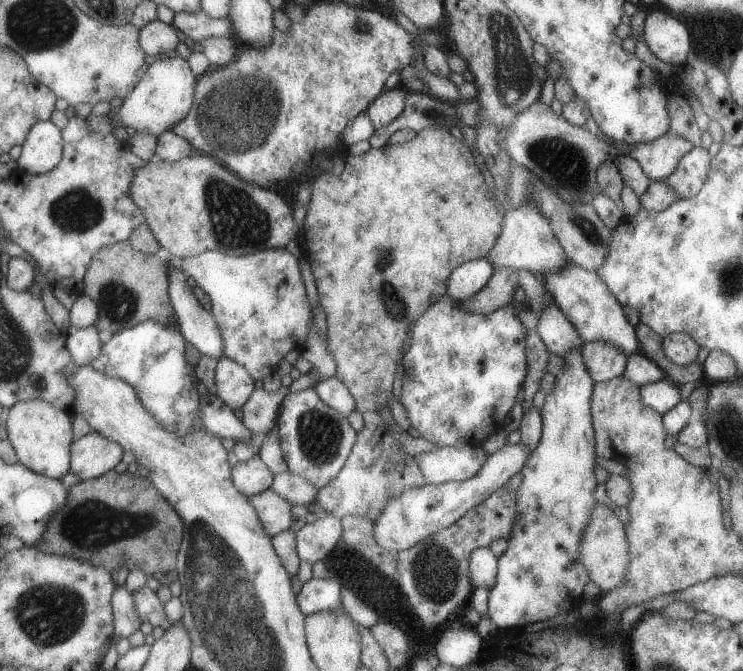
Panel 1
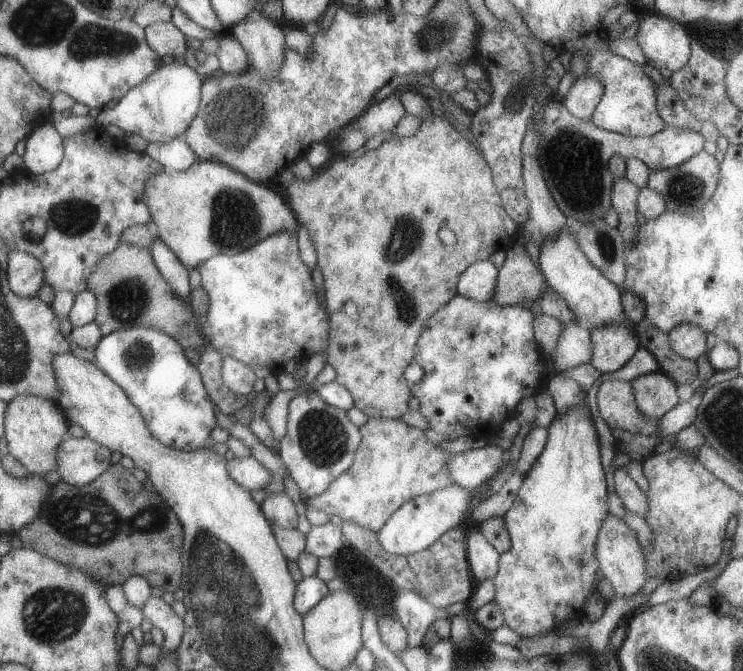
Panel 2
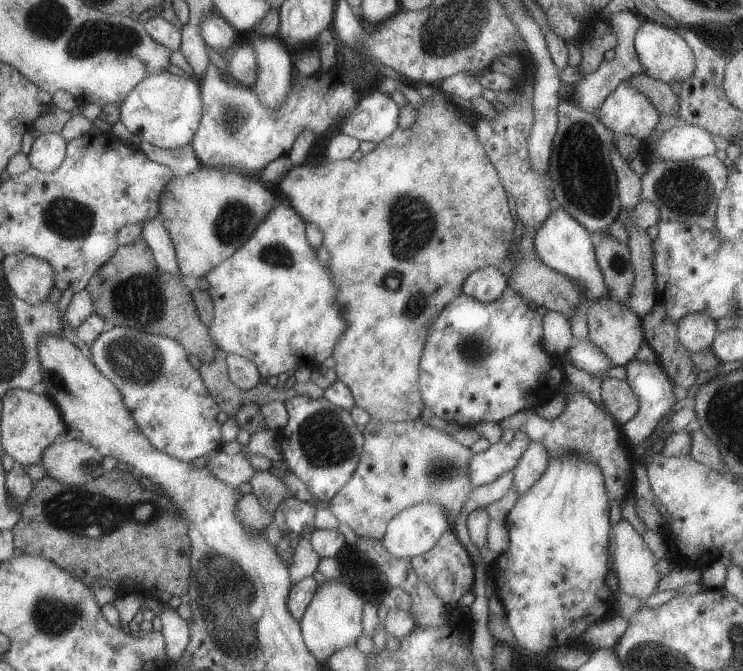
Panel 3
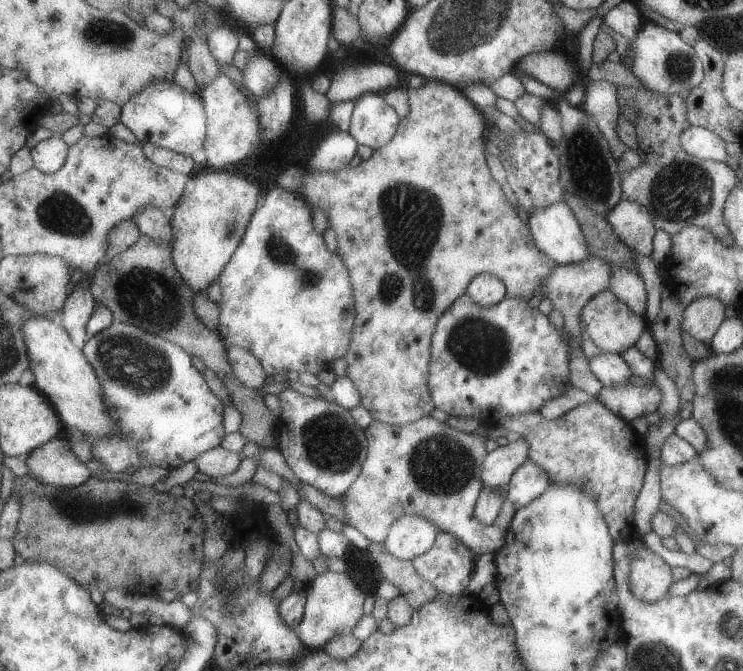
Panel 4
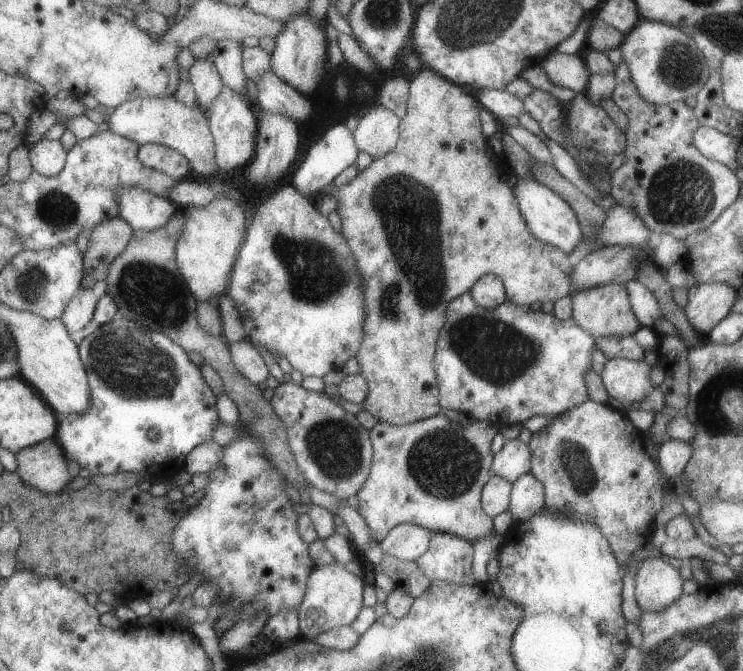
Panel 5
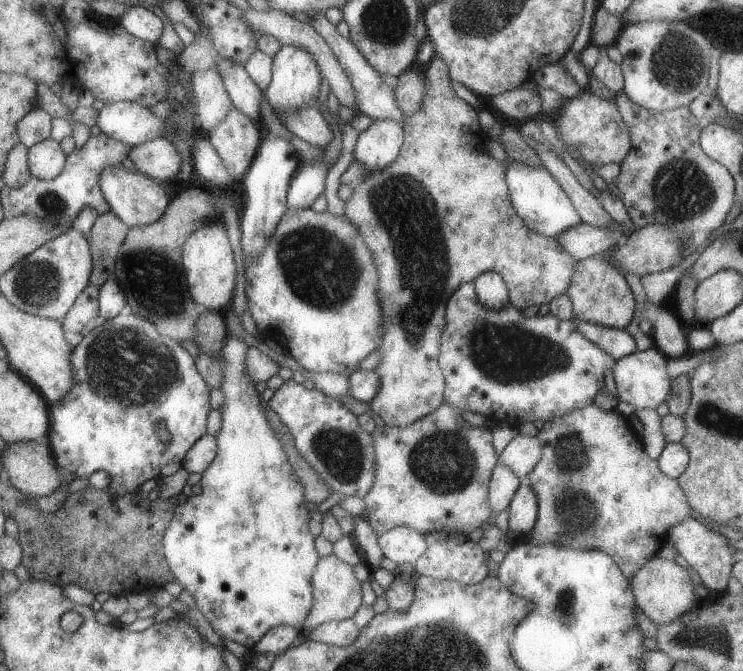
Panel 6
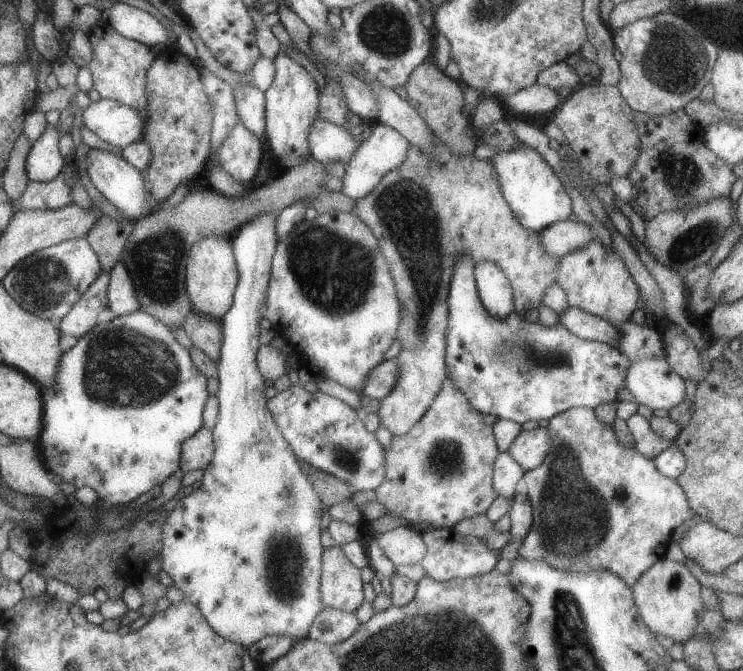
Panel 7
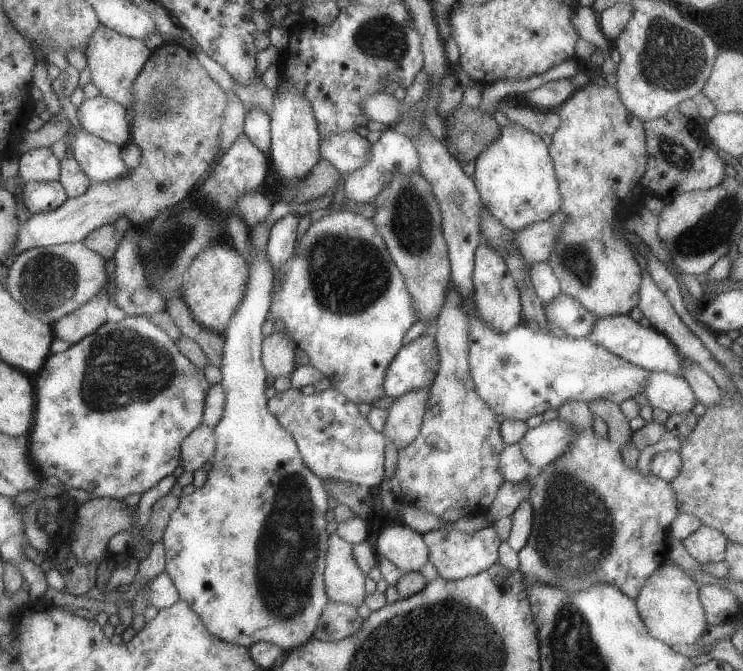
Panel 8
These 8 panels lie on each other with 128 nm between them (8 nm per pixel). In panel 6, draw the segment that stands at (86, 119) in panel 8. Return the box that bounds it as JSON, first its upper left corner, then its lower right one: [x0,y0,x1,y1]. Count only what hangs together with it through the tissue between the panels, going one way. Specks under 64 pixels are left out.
[96,101,168,147]

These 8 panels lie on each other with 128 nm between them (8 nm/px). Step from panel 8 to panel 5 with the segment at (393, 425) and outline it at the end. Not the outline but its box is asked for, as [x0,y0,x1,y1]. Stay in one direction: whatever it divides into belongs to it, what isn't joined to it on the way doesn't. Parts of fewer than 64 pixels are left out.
[325,67,573,425]

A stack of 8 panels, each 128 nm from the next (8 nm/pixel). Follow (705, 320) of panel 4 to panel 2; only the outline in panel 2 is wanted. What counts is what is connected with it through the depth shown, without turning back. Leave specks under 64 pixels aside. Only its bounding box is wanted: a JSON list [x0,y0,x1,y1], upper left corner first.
[669,323,708,360]

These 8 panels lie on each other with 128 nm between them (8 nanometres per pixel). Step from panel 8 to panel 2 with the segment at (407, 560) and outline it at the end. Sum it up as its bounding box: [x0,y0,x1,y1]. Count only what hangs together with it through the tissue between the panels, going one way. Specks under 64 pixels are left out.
[378,483,473,556]

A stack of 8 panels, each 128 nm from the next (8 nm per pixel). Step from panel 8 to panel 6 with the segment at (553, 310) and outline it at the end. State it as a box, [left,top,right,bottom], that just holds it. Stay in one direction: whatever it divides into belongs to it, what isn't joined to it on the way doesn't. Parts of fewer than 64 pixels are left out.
[575,318,636,360]

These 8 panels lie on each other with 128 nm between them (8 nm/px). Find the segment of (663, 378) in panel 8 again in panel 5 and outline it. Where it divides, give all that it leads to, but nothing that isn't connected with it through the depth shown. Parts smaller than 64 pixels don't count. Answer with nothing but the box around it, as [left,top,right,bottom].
[600,358,654,409]

